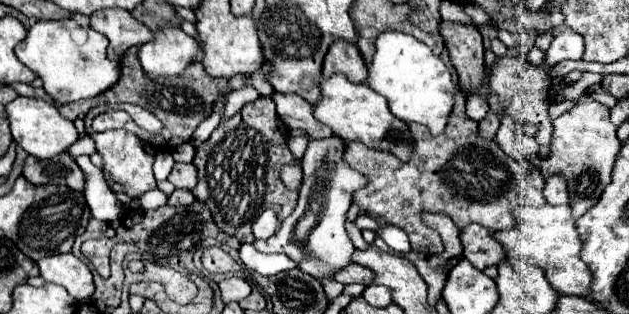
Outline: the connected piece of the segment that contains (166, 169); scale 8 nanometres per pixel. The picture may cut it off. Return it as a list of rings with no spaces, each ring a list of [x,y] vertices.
[[[157,152],[154,156],[153,173],[157,181],[166,180],[170,174],[175,161],[168,152]]]

